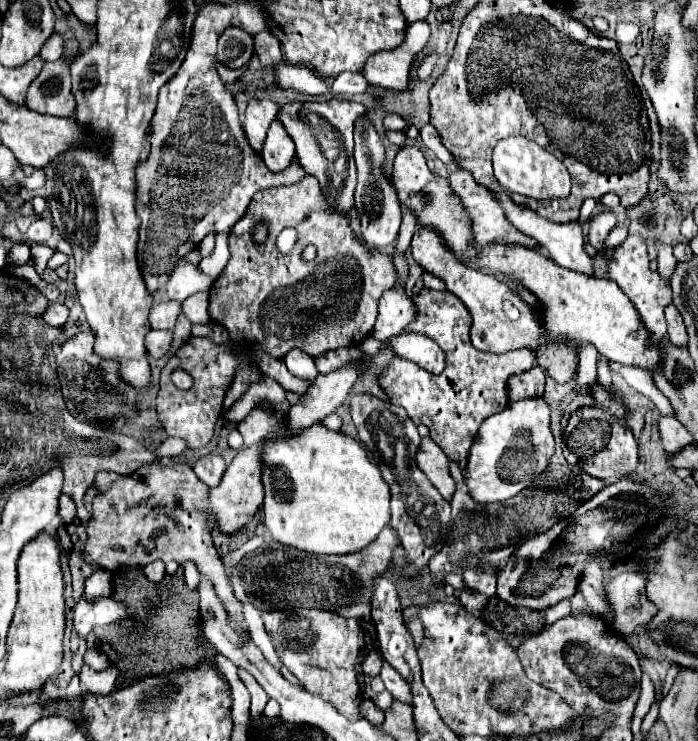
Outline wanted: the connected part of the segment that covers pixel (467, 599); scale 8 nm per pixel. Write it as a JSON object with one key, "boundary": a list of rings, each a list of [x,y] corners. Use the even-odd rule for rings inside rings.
{"boundary":[[[462,590],[462,594],[460,594],[460,602],[464,604],[464,608],[468,610],[468,612],[472,612],[474,616],[478,616],[480,618],[480,610],[482,610],[482,606],[486,604],[486,596],[484,594],[470,594],[470,592],[464,592]]]}

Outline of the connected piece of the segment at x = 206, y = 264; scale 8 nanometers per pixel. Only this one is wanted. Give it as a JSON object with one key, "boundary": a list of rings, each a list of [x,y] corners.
{"boundary":[[[216,234],[216,248],[208,258],[202,258],[198,268],[202,272],[206,272],[212,280],[216,280],[220,276],[220,272],[226,268],[228,264],[228,236],[226,234]]]}

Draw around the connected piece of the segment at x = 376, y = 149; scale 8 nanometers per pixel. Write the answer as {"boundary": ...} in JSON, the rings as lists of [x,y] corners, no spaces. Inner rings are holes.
{"boundary":[[[366,116],[356,120],[354,126],[354,158],[356,158],[356,168],[358,168],[358,186],[354,194],[354,210],[356,216],[360,218],[360,240],[362,246],[368,250],[382,250],[394,244],[398,236],[398,228],[402,222],[402,208],[398,204],[396,190],[390,186],[388,176],[380,172],[382,160],[384,160],[384,146],[382,146],[382,136],[368,126]]]}

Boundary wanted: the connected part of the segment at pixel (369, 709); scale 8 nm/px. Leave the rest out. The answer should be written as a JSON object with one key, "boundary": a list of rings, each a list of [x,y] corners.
{"boundary":[[[362,700],[360,704],[360,712],[369,722],[373,724],[382,724],[384,721],[384,712],[376,708],[371,700]]]}

